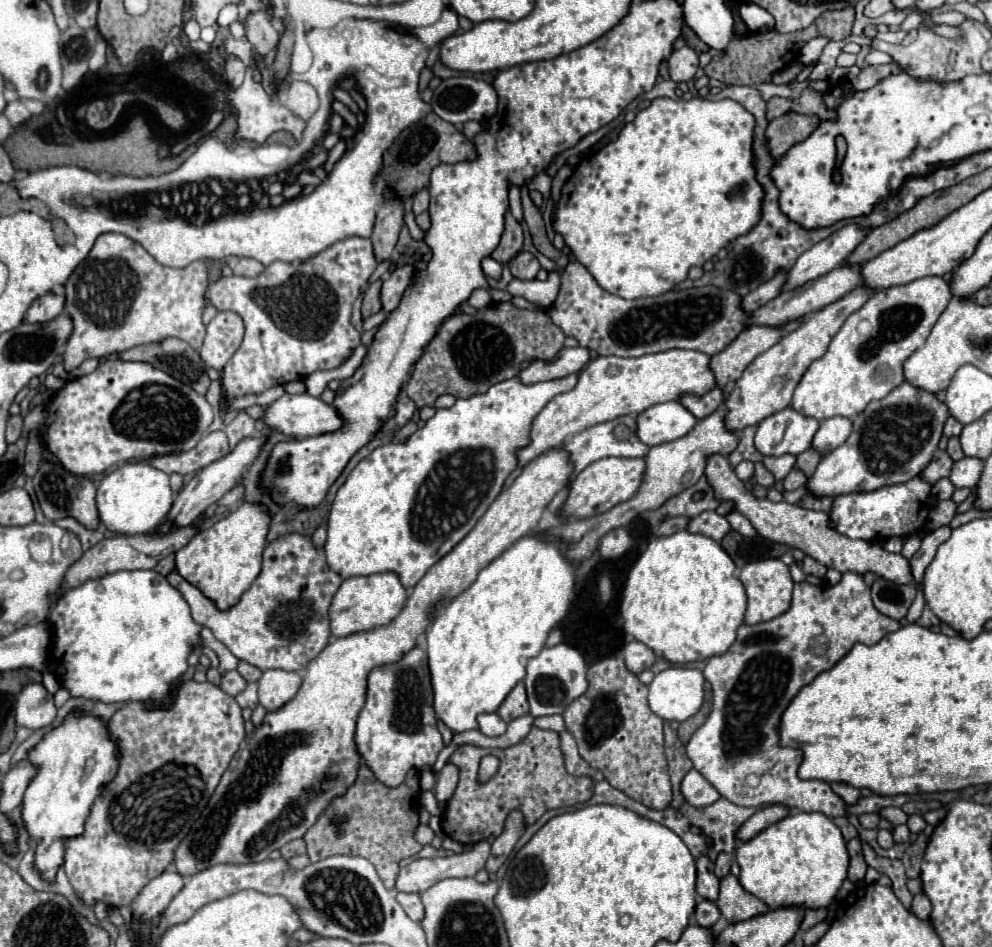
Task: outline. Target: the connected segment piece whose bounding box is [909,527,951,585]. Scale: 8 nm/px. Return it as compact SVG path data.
M939 527L939 529L935 529L935 531L931 531L931 533L925 535L925 539L921 541L919 551L909 559L911 573L913 573L913 579L915 579L917 585L923 581L923 573L925 573L927 565L933 561L935 553L937 553L937 547L941 545L941 541L947 541L949 535L951 535L951 529L949 529L949 527Z

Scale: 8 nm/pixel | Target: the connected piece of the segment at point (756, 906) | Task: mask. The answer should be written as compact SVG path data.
M727 875L721 879L721 893L717 899L717 907L729 923L769 913L769 907L755 895L747 893L735 875Z

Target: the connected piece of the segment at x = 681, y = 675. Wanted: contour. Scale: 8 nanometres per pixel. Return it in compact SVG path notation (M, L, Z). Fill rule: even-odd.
M665 669L649 685L649 707L661 719L681 723L699 711L703 683L705 677L699 669Z

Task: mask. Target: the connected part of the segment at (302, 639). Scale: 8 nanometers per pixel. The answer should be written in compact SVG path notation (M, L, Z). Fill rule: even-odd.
M285 535L275 539L273 543L269 543L265 547L263 553L263 567L259 577L255 579L255 583L243 593L241 601L231 607L229 611L217 611L213 605L203 603L199 605L199 599L205 599L201 595L201 591L193 585L189 585L185 579L181 579L175 571L167 577L167 581L185 597L185 601L191 607L191 617L193 621L197 621L199 625L205 625L213 631L213 635L223 641L227 645L227 649L241 661L247 661L255 667L259 667L261 671L267 669L285 669L285 671L301 671L311 659L315 659L323 647L327 645L329 639L329 603L335 595L335 591L341 585L341 577L337 573L333 573L327 563L325 563L325 551L323 549L315 549L311 543L311 537L303 537L303 535Z

